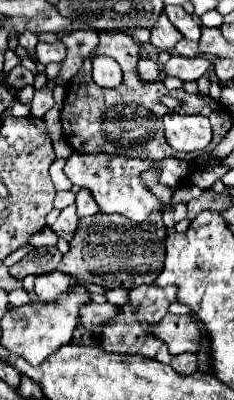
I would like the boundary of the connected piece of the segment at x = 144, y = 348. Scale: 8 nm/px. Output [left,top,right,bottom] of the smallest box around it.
[102,285,198,375]

